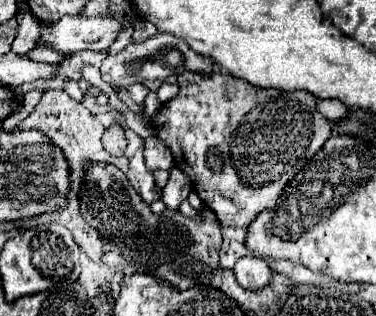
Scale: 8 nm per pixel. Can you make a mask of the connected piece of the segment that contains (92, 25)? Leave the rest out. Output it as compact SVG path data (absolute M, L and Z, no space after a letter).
M62 16L56 24L40 24L38 46L46 46L60 54L74 54L78 50L104 52L116 40L122 22L124 18L112 20L110 16Z

